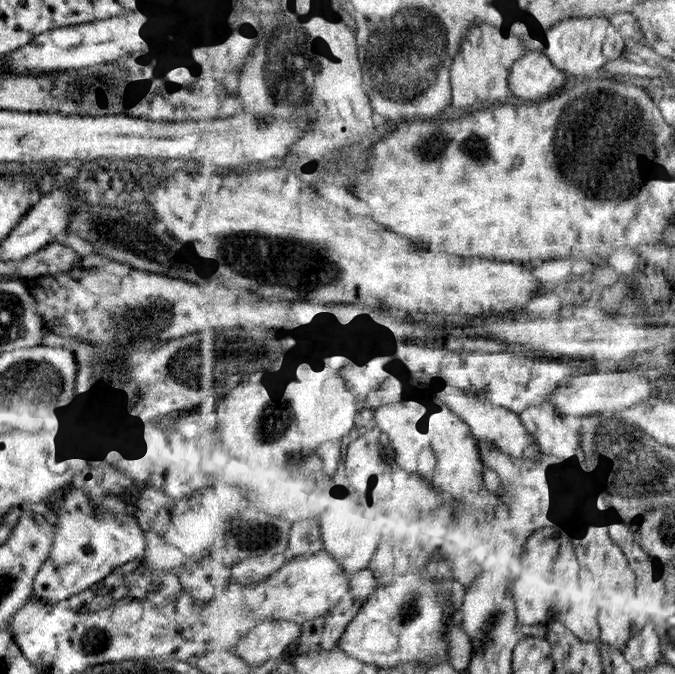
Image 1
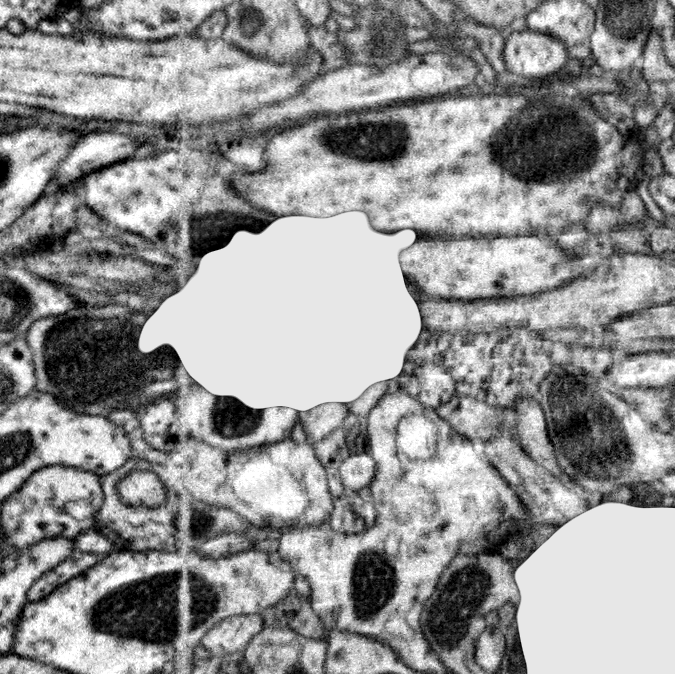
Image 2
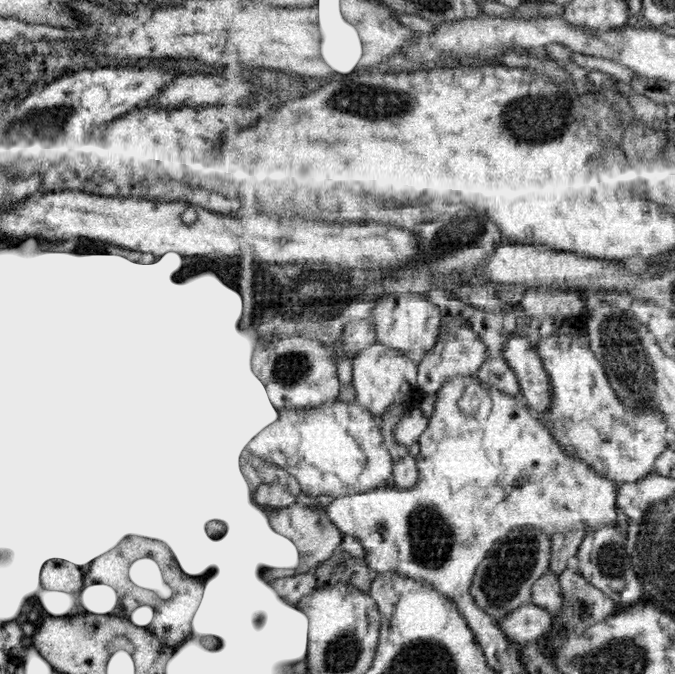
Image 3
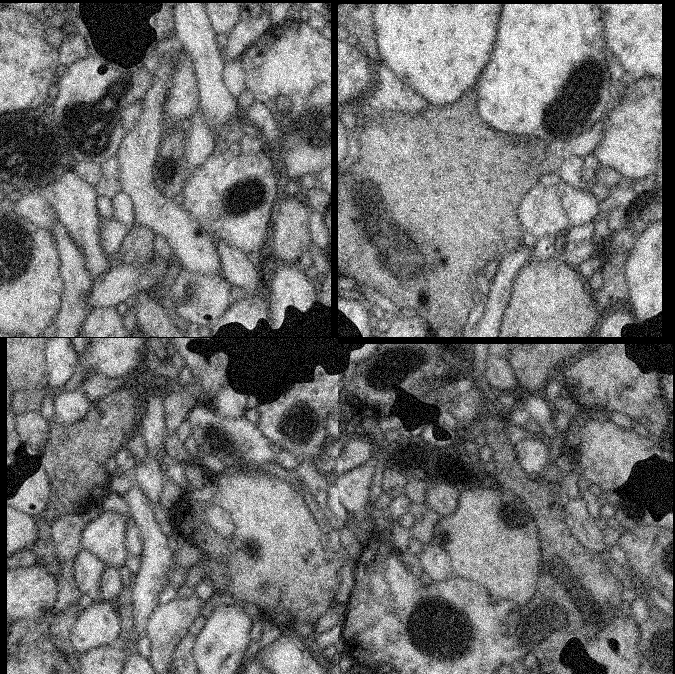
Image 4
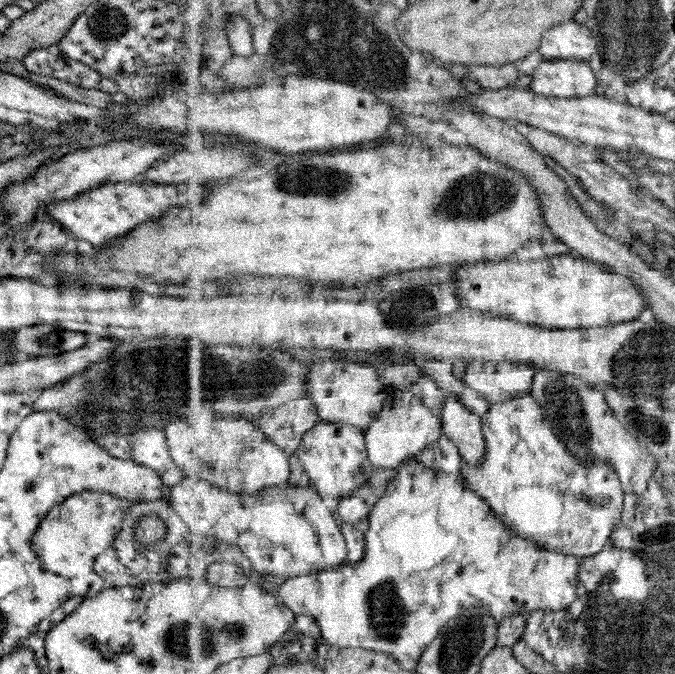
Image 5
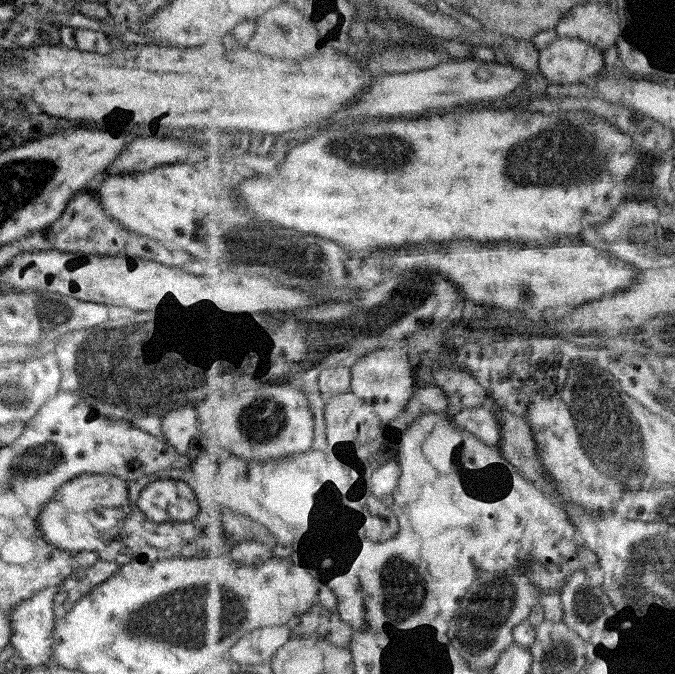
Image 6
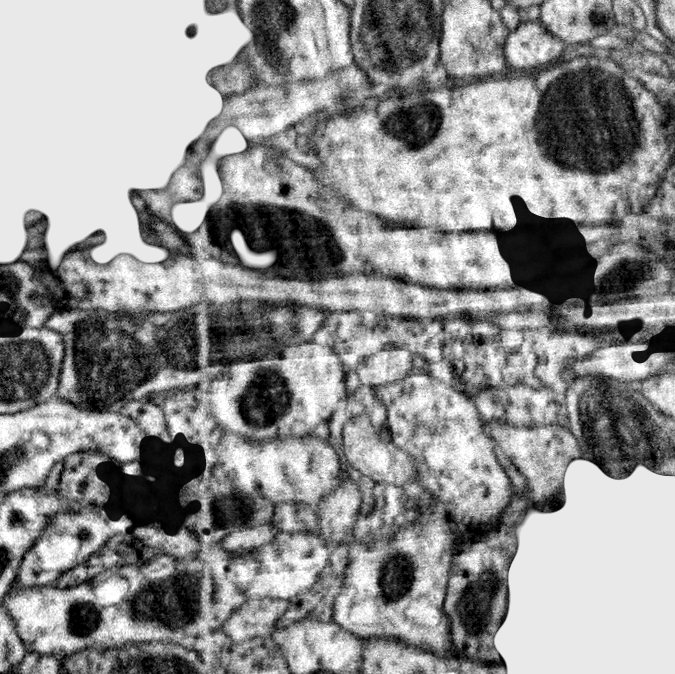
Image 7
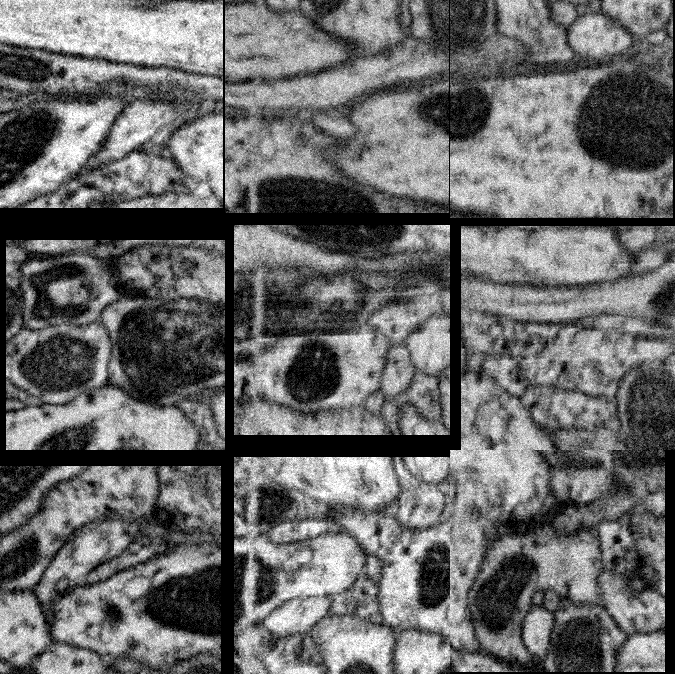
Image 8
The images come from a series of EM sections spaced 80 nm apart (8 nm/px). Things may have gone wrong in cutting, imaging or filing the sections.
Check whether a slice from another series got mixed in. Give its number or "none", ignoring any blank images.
4

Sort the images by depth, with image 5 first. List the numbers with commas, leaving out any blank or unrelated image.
5, 3, 6, 2, 8, 7, 1

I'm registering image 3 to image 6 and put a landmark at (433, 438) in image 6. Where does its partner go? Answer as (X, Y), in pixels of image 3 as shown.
(463, 391)

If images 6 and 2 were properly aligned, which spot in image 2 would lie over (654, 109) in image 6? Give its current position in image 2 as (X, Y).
(625, 98)

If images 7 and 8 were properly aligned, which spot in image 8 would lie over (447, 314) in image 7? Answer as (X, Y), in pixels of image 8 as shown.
(505, 313)

